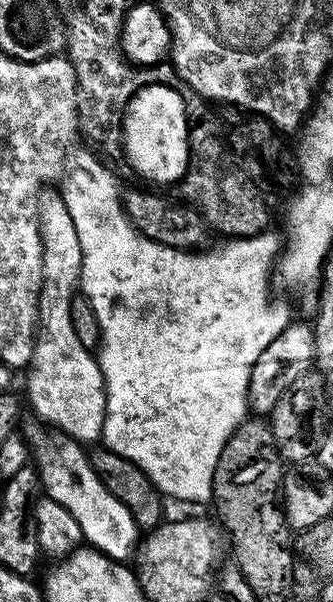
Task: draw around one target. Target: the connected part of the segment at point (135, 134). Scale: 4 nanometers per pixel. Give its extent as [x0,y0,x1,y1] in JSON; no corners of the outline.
[121,84,192,184]

